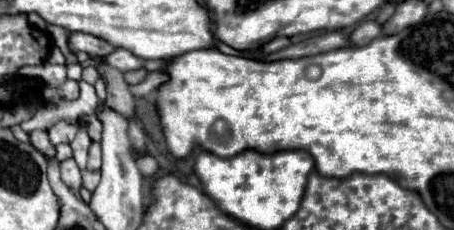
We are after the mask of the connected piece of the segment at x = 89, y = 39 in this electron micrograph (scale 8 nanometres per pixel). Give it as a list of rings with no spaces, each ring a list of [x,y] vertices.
[[[71,33],[69,35],[69,49],[73,53],[85,51],[85,53],[97,55],[97,57],[107,57],[111,51],[115,51],[115,47],[111,43],[107,43],[105,39],[99,39],[95,35],[87,35],[87,33]]]

